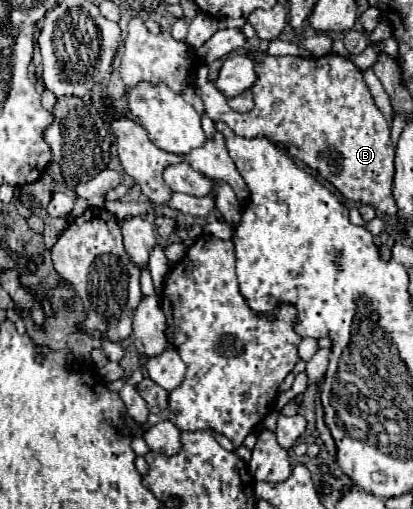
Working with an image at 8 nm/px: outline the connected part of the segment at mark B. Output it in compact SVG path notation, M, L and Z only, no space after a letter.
M249 51L251 59L255 61L257 81L253 83L251 91L255 97L255 107L249 113L235 113L229 109L227 99L219 93L213 83L207 79L207 65L199 65L195 71L195 93L201 97L205 113L211 121L227 123L235 135L239 137L265 137L275 145L287 149L287 153L313 171L317 171L325 181L329 181L345 199L367 203L389 217L397 215L397 205L391 193L393 183L393 159L395 147L389 139L389 123L377 109L361 71L345 57L329 53L323 57L273 57L267 51Z

